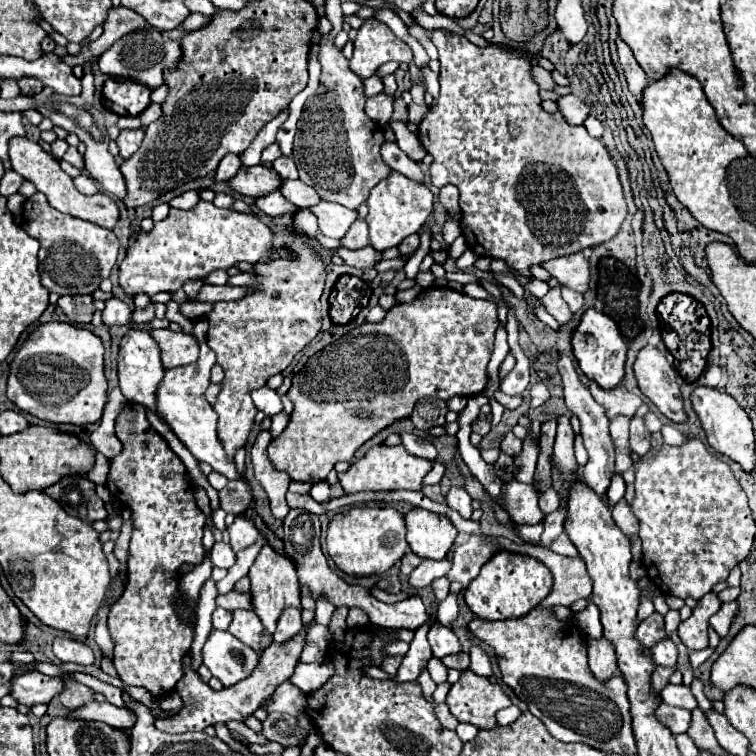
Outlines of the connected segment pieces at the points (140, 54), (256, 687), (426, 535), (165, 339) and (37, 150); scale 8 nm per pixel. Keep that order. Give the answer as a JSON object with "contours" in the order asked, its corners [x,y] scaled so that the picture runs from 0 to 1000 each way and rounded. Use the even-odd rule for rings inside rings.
{"contours":[[[[196,36],[196,38],[185,38],[177,44],[164,46],[161,52],[156,52],[140,70],[132,73],[130,89],[138,99],[153,104],[153,107],[180,107],[188,110],[198,118],[206,118],[212,112],[217,112],[217,94],[228,94],[228,89],[233,89],[233,83],[238,83],[238,54],[235,52],[225,52],[225,49],[214,49],[214,41],[206,36]]],[[[407,827],[399,829],[399,835],[392,840],[392,845],[381,845],[381,851],[360,851],[347,864],[347,872],[344,872],[339,888],[333,888],[331,896],[312,903],[312,909],[299,909],[294,914],[278,911],[265,898],[265,893],[254,888],[251,866],[246,866],[243,869],[243,898],[238,898],[238,903],[233,906],[233,914],[243,922],[243,935],[235,946],[230,946],[225,951],[206,951],[204,962],[212,964],[212,967],[222,967],[222,970],[246,970],[246,967],[270,967],[270,962],[283,959],[283,956],[323,954],[347,933],[349,925],[354,925],[365,914],[365,909],[370,903],[376,903],[386,896],[392,877],[397,872],[397,864],[405,853],[405,832],[407,832]]],[[[545,673],[537,684],[537,716],[542,726],[558,739],[587,739],[595,729],[606,702],[593,684],[563,673]]],[[[201,435],[201,448],[212,456],[214,464],[214,483],[220,488],[241,485],[257,480],[262,475],[262,451],[257,443],[228,438],[228,435]]],[[[34,181],[16,184],[13,187],[13,216],[16,216],[16,224],[21,229],[26,229],[32,237],[42,239],[50,253],[58,253],[58,258],[63,261],[63,266],[66,266],[66,271],[71,276],[77,276],[82,282],[90,282],[95,287],[127,295],[127,298],[132,298],[138,303],[151,303],[153,300],[153,295],[159,290],[159,276],[156,276],[153,266],[146,263],[138,255],[130,255],[130,258],[108,258],[108,255],[103,255],[95,237],[79,224],[77,213],[69,205],[63,205],[50,189],[42,189]]]]}

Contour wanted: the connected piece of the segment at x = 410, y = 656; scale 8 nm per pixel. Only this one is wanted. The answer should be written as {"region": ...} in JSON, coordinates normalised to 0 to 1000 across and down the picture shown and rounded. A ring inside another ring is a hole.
{"region":[[[562,824],[561,829],[550,832],[548,848],[542,851],[542,861],[534,866],[532,880],[526,885],[526,893],[524,893],[524,901],[526,903],[550,901],[553,893],[561,888],[563,877],[569,874],[571,858],[566,856],[566,845],[563,845],[563,837],[566,837],[569,827],[570,824]]]}

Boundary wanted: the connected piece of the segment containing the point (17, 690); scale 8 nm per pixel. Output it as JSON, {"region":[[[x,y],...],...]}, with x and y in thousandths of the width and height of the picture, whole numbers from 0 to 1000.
{"region":[[[40,888],[16,898],[13,919],[24,930],[42,935],[50,930],[66,930],[69,922],[82,917],[82,911],[85,911],[82,896],[63,896],[50,888]]]}

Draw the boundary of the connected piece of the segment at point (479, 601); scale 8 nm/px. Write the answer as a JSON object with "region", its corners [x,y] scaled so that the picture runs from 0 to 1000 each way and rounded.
{"region":[[[661,729],[646,745],[640,745],[635,761],[622,769],[614,782],[614,795],[619,798],[622,808],[646,821],[667,821],[683,819],[701,811],[730,779],[730,758],[728,753],[698,734]]]}

